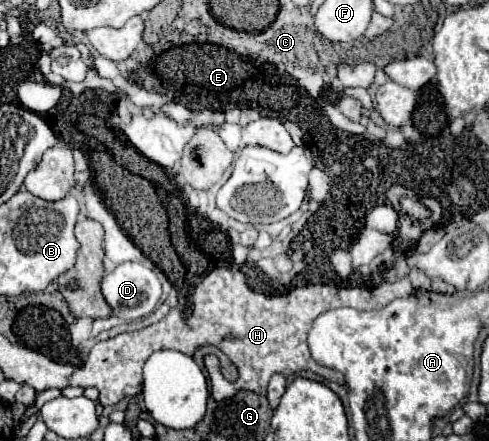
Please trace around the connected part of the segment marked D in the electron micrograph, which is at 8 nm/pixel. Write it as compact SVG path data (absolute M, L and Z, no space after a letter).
M124 262L102 280L102 294L114 314L124 320L148 316L160 296L162 284L158 276L136 262Z

